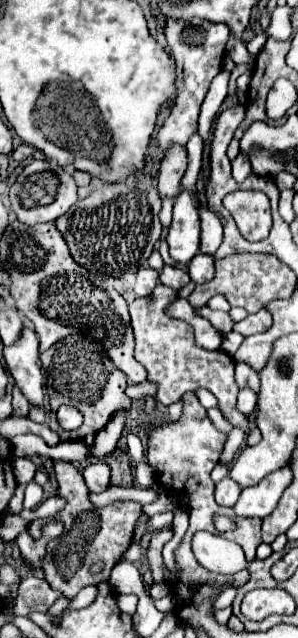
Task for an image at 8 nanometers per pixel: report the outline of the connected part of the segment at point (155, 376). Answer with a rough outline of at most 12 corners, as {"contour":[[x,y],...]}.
{"contour":[[157,285],[129,305],[135,357],[157,401],[207,389],[235,427],[235,361],[205,351],[193,327],[165,309],[177,291]]}

